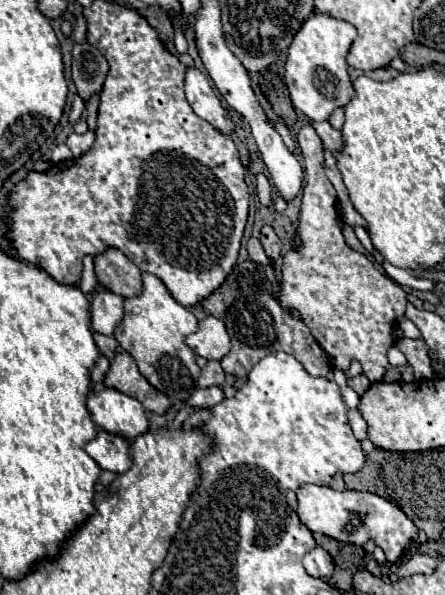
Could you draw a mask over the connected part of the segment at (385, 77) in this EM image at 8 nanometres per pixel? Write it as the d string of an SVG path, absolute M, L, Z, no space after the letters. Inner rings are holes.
M383 67L383 69L375 69L375 71L365 71L363 75L369 77L369 79L375 79L375 81L389 81L389 79L393 79L397 73L399 73L397 69Z

